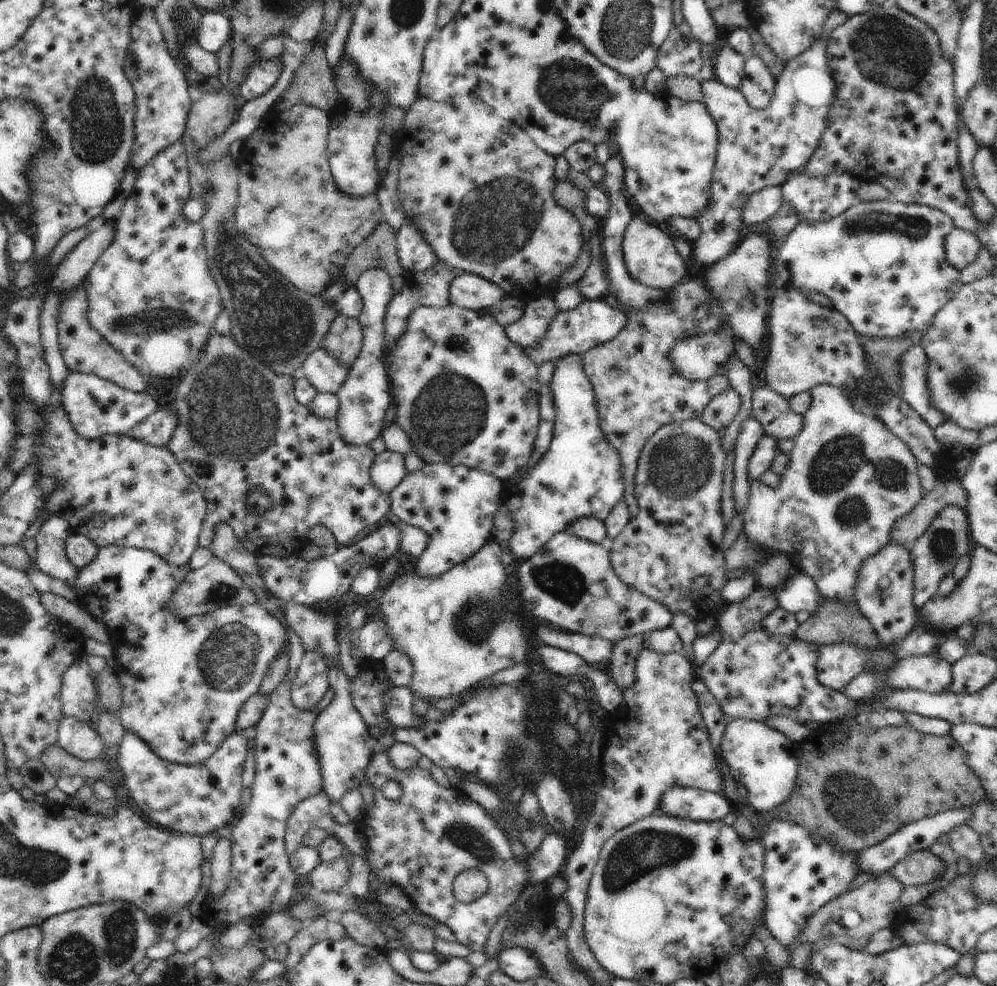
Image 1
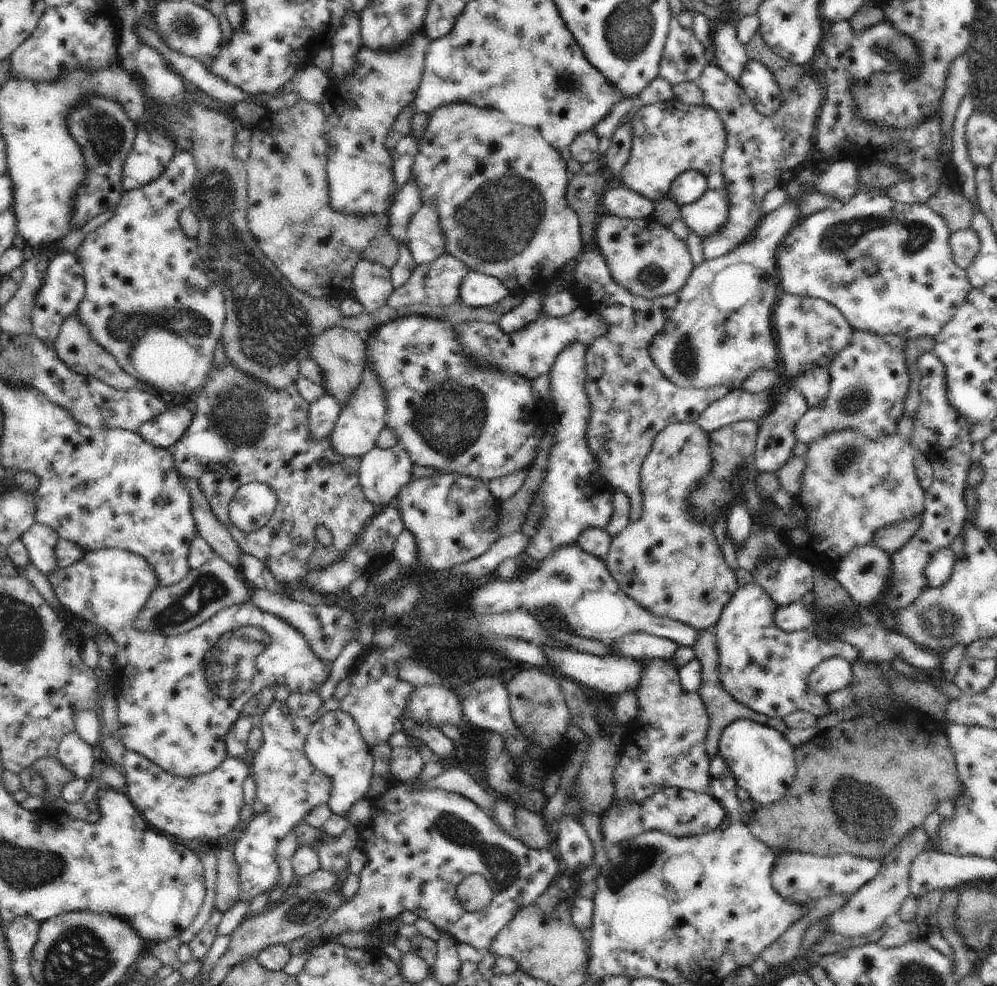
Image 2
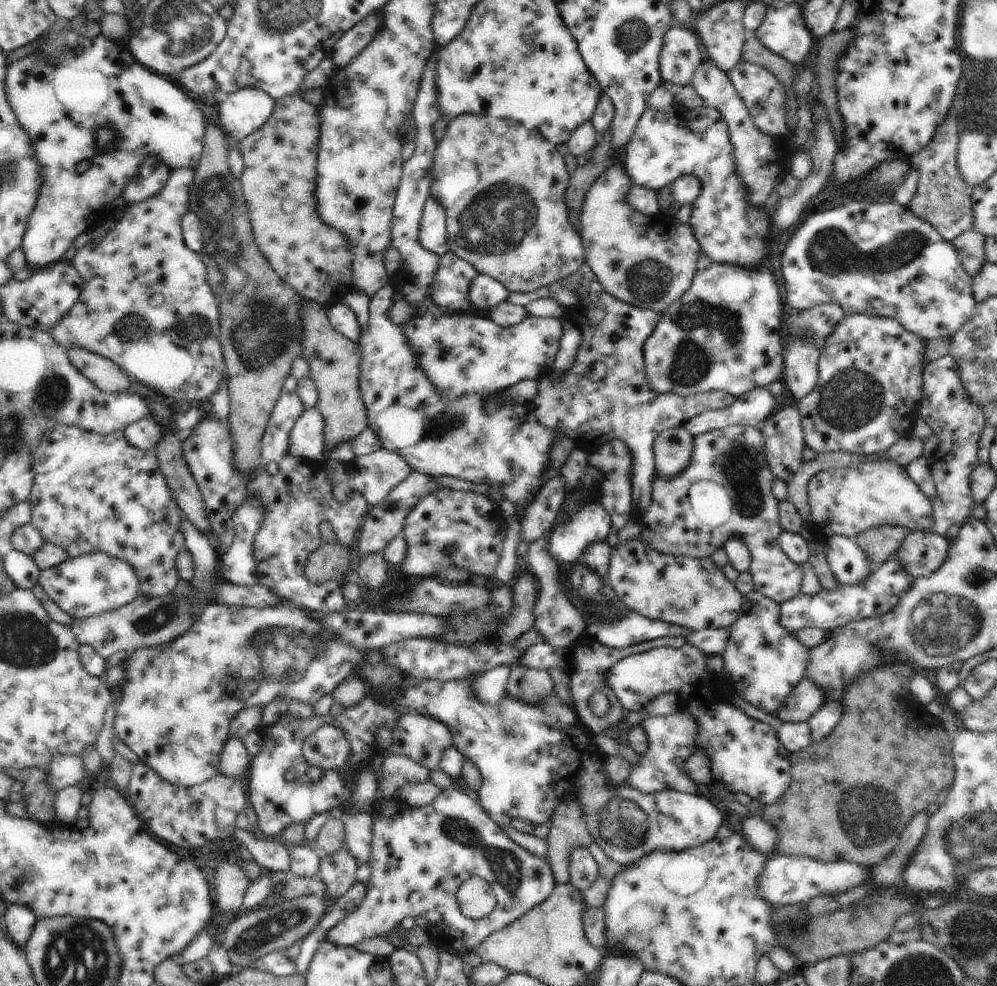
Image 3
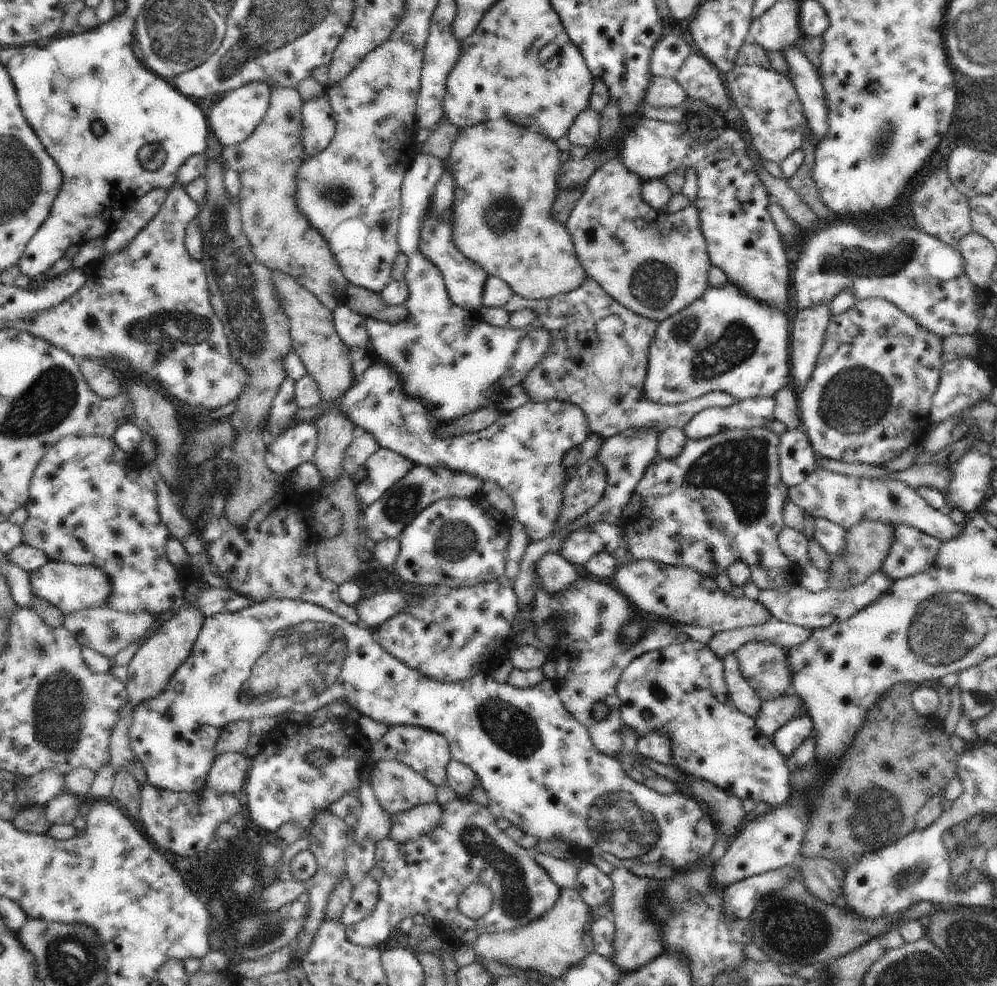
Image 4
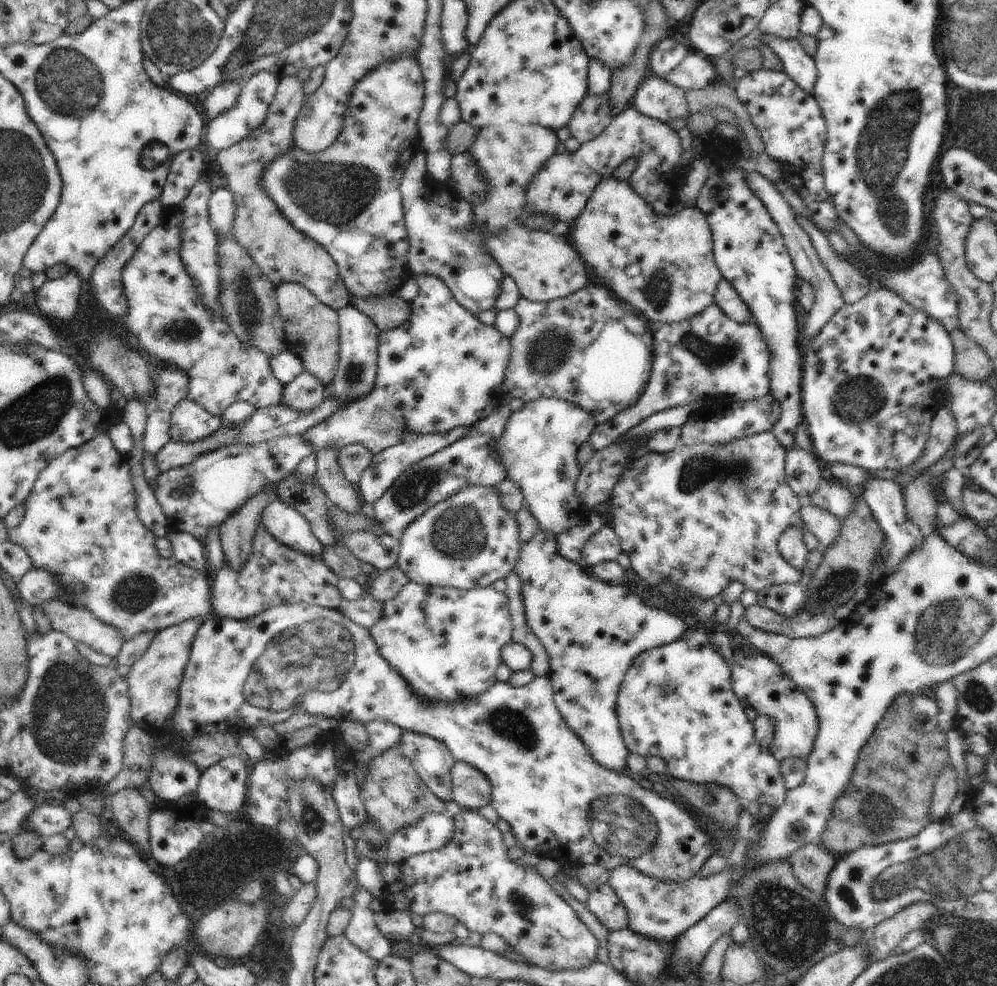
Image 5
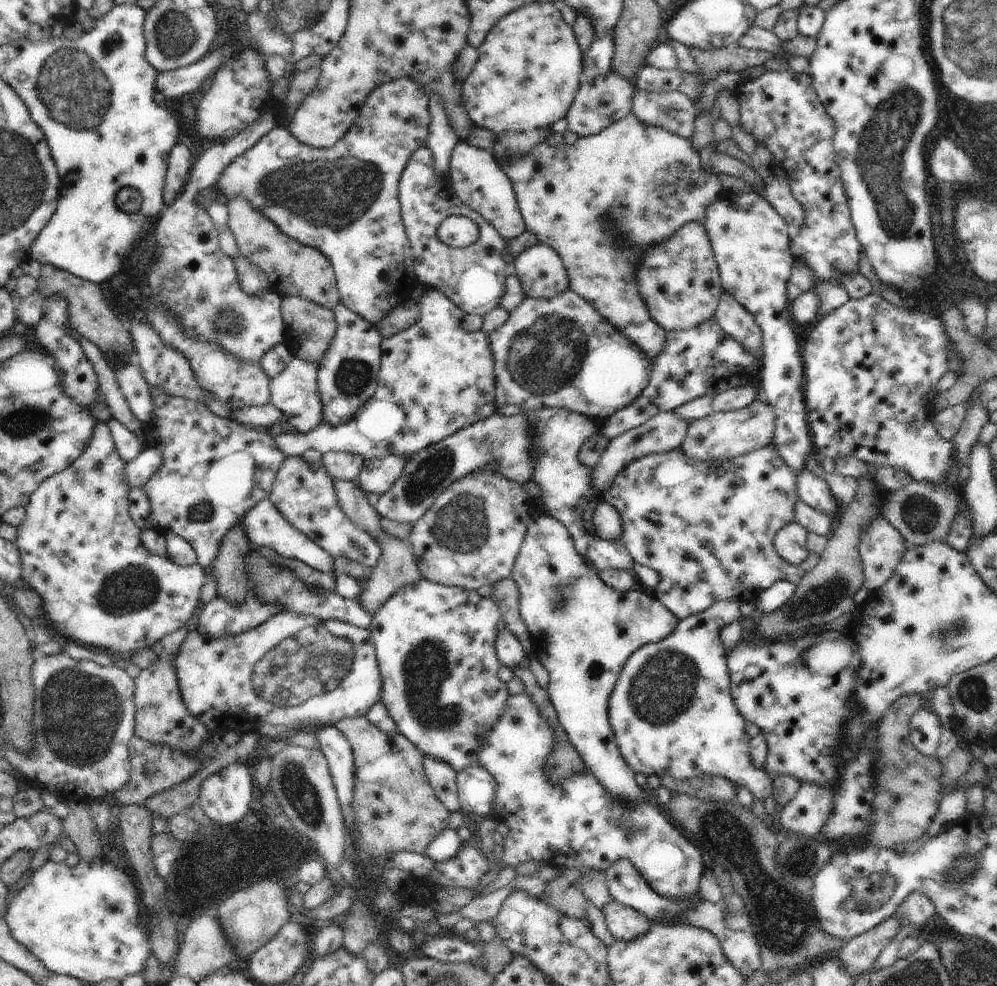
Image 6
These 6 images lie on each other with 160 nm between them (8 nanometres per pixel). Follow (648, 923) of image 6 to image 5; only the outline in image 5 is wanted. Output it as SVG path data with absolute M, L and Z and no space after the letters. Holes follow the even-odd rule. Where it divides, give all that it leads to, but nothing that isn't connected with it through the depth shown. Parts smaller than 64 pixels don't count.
M607 882L589 890L589 897L584 906L595 914L610 933L629 928L627 908Z

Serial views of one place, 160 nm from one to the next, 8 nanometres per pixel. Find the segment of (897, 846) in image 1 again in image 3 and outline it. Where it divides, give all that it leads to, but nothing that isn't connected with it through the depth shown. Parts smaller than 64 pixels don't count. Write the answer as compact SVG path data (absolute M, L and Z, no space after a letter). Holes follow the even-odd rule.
M776 855L768 859L761 876L758 876L758 894L774 907L809 904L816 896L854 890L871 877L870 870L860 864L838 860L824 863L808 856Z

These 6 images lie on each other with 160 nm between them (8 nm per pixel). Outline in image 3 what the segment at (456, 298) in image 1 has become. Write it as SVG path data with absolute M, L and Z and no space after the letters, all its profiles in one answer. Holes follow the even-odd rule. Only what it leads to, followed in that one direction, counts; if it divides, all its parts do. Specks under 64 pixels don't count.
M479 273L468 288L468 298L477 309L490 310L507 301L508 296L508 290L498 280L486 274Z

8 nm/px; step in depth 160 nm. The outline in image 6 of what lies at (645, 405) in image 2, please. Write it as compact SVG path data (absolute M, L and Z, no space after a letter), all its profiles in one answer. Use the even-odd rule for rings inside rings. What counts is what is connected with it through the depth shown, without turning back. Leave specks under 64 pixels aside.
M569 289L549 299L526 297L489 339L495 362L495 404L514 405L522 413L559 408L601 423L630 406L653 372L654 362L637 344Z

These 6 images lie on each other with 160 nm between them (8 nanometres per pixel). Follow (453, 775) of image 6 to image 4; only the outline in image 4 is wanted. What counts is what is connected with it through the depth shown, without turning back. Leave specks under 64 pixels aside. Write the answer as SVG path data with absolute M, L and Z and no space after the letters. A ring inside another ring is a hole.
M398 725L389 731L376 743L370 746L370 762L375 764L382 760L395 759L414 768L415 772L428 778L435 789L447 784L446 766L451 762L451 750L445 736L422 727Z

